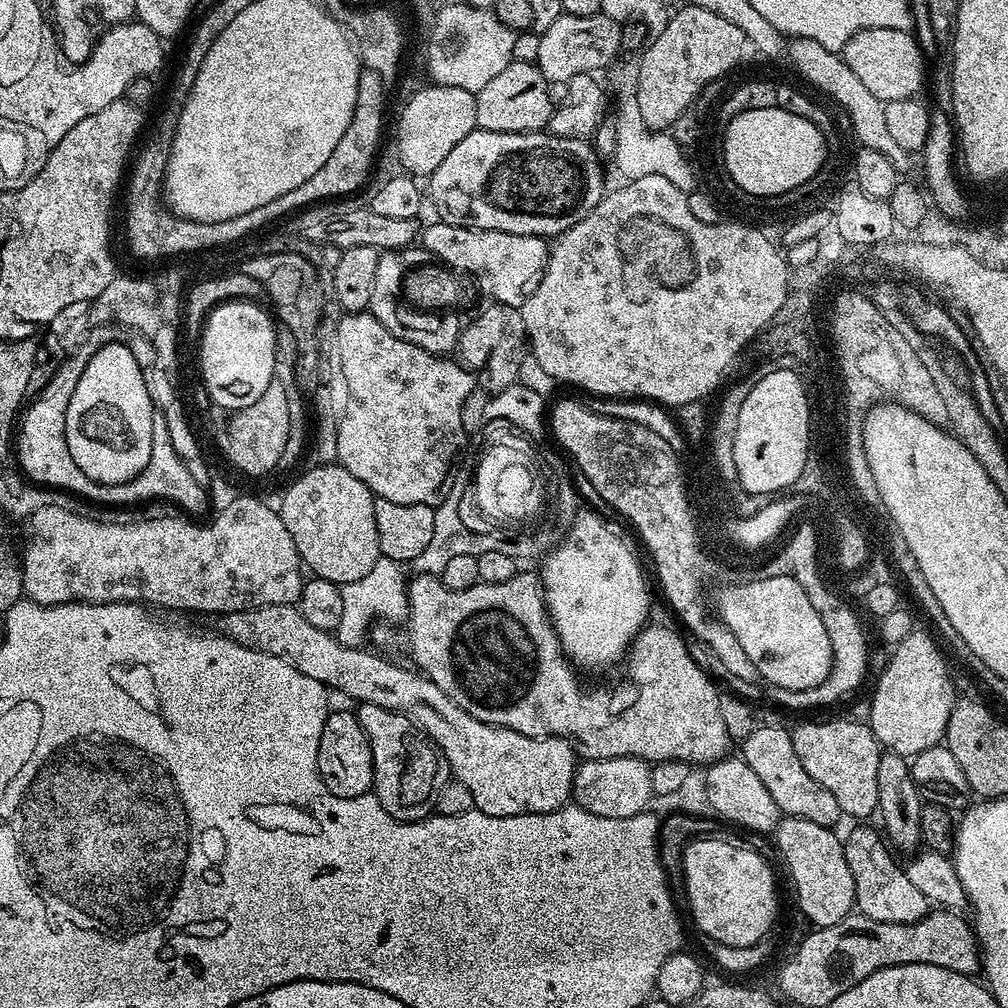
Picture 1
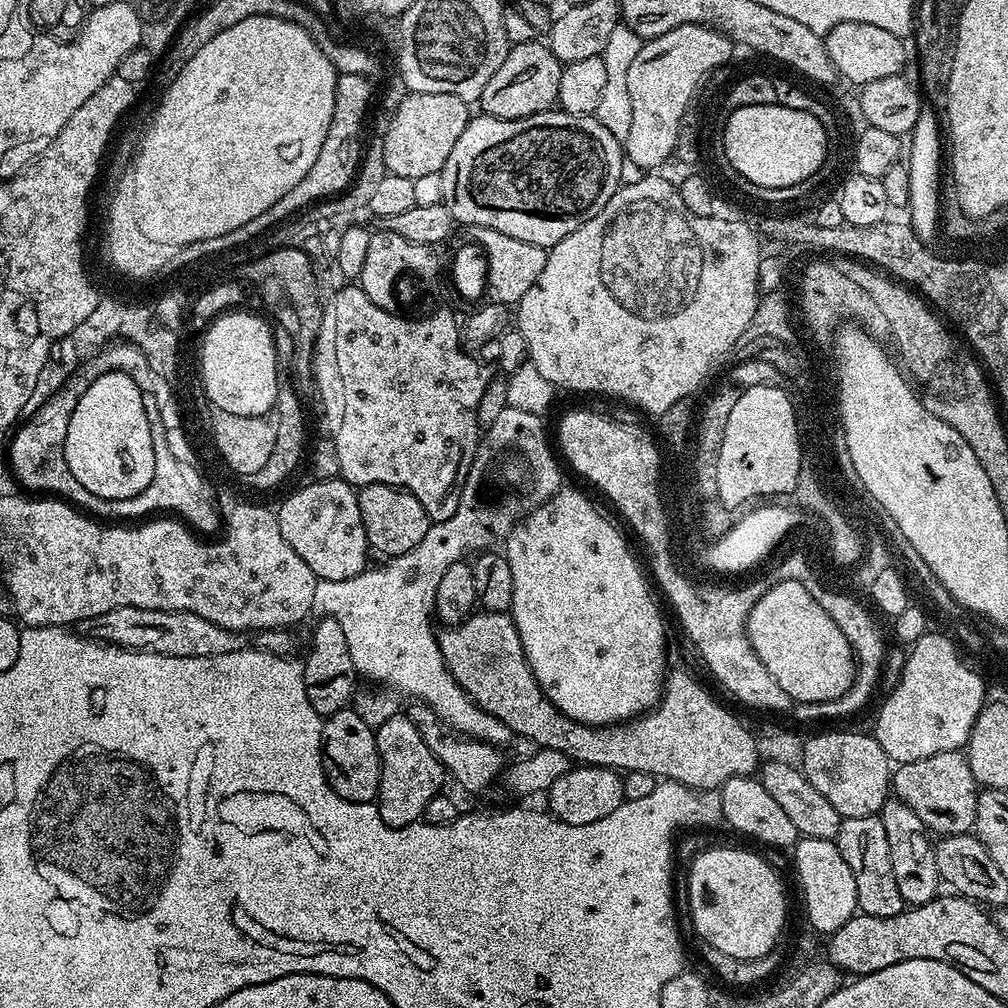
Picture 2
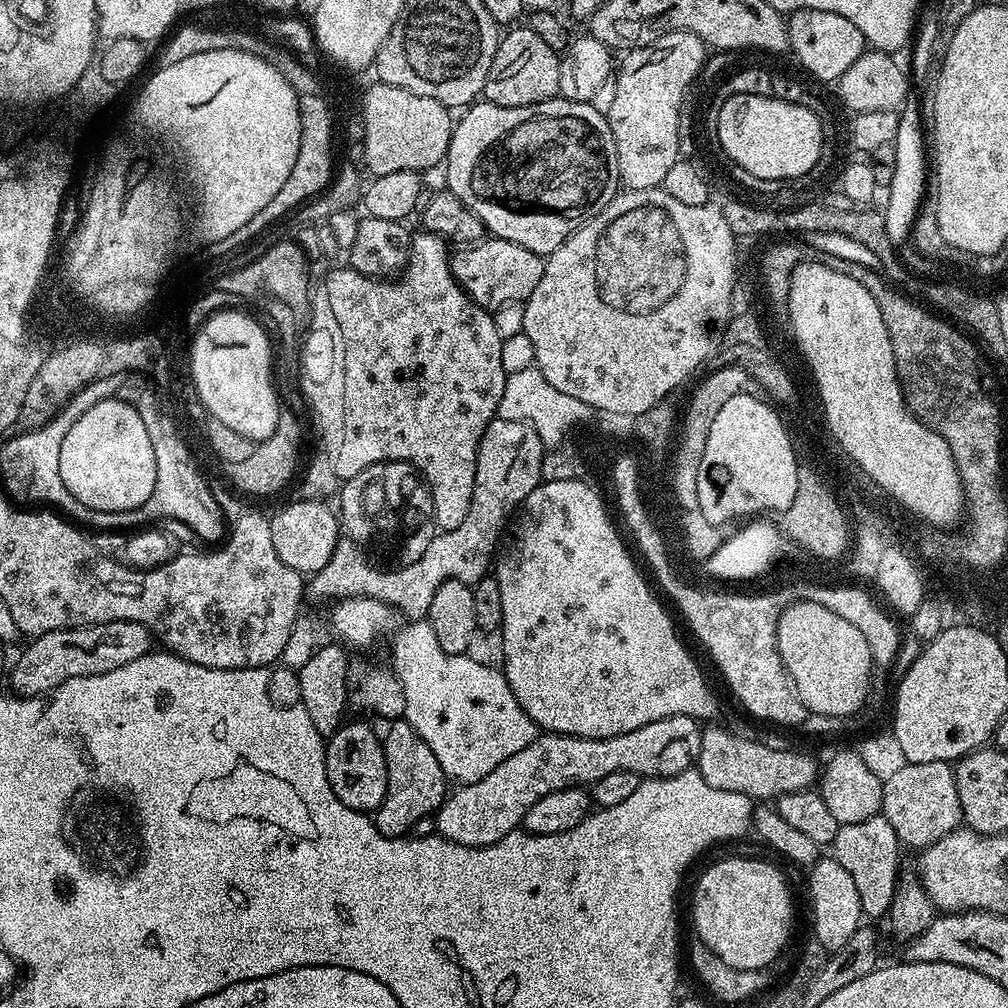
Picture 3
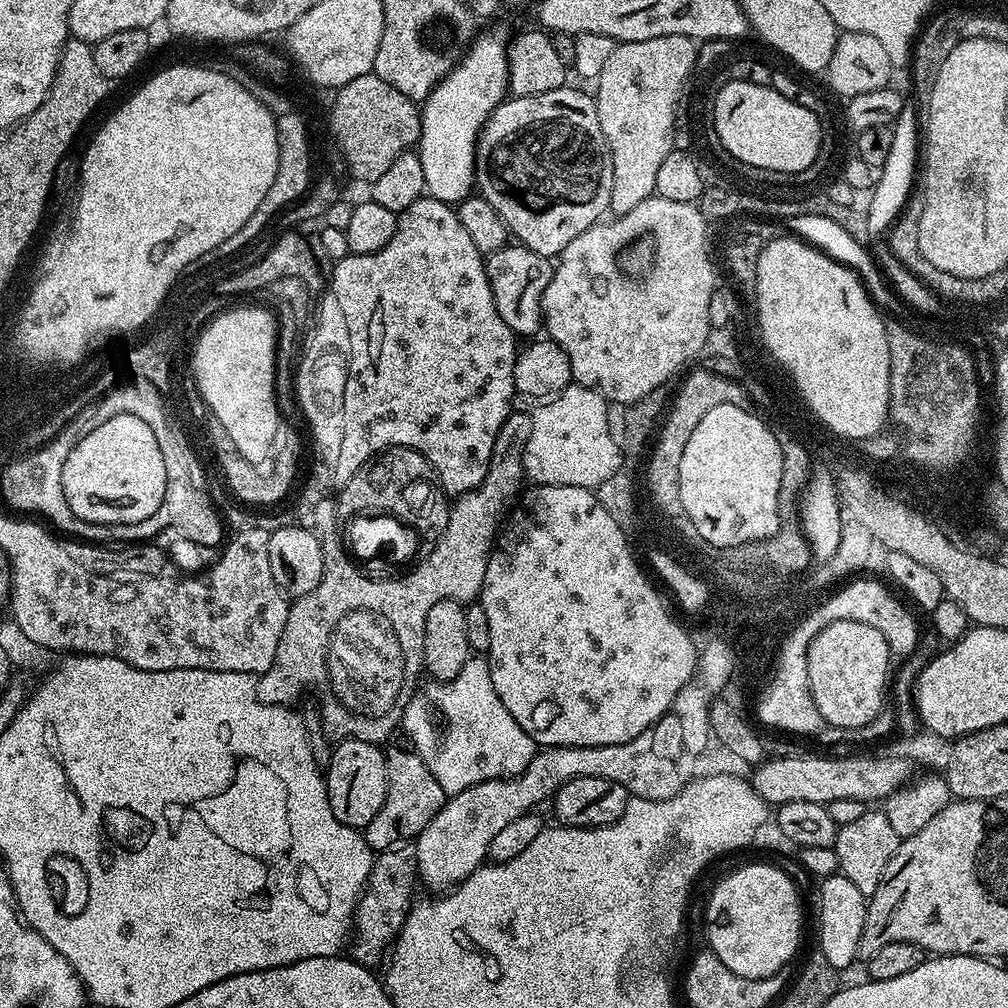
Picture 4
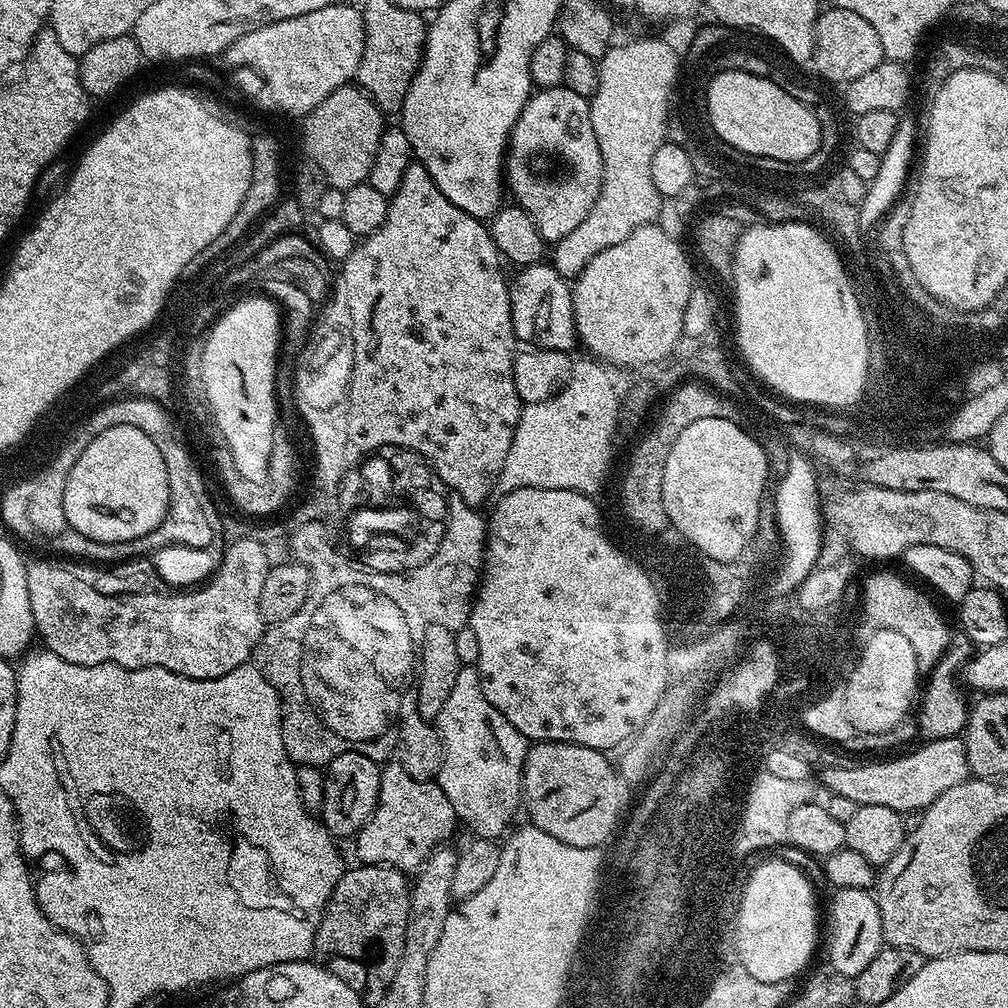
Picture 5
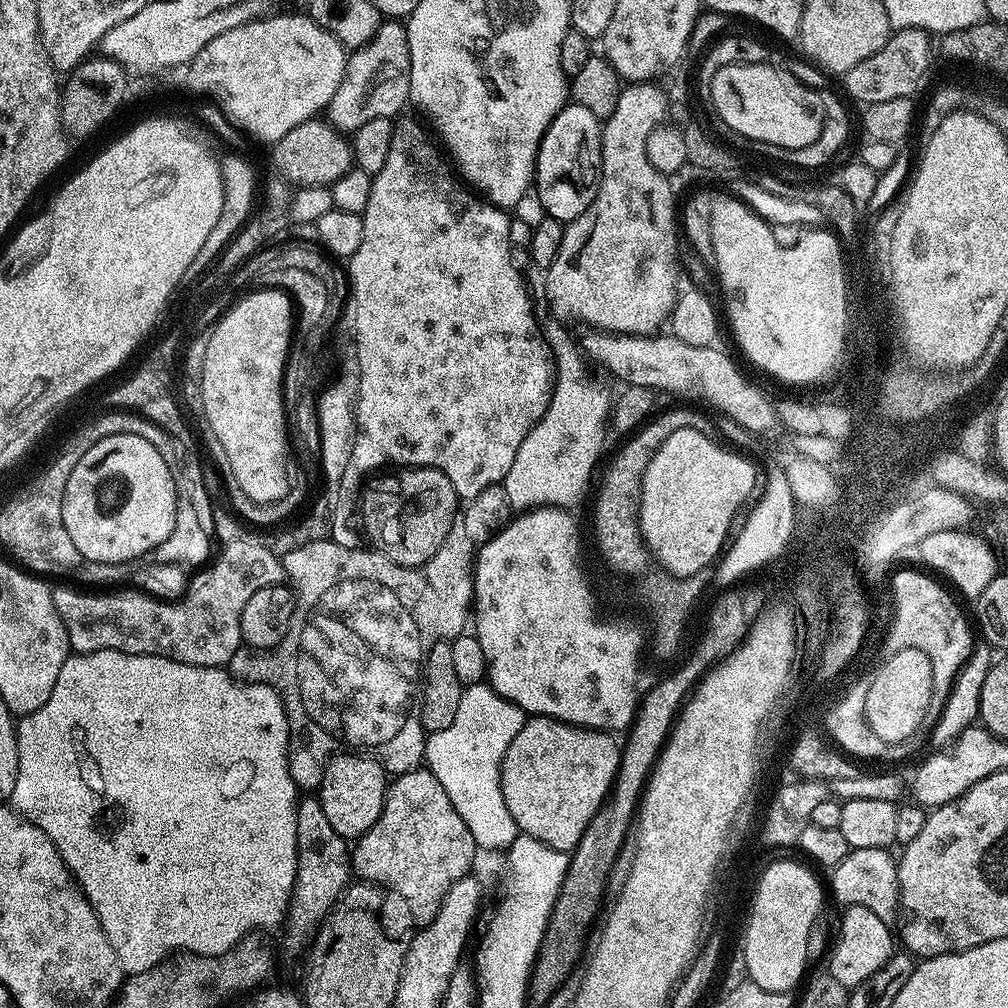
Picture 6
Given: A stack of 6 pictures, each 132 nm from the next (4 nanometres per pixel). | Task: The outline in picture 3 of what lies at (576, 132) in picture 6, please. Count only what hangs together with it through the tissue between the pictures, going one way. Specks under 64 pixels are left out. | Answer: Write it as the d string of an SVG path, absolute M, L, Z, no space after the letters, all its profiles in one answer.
M563 98L538 102L530 106L498 106L487 102L476 102L464 114L465 116L461 120L459 117L455 121L452 129L446 157L446 169L448 168L446 188L447 191L453 192L474 214L478 214L485 229L495 239L518 242L518 246L526 246L526 250L547 258L554 250L558 250L558 246L562 246L562 242L566 242L566 238L570 238L570 234L574 234L574 230L581 228L590 218L594 218L616 197L617 192L621 191L622 185L618 174L618 154L614 146L614 134L608 125L607 115L594 110L594 106L590 102L583 104Z

